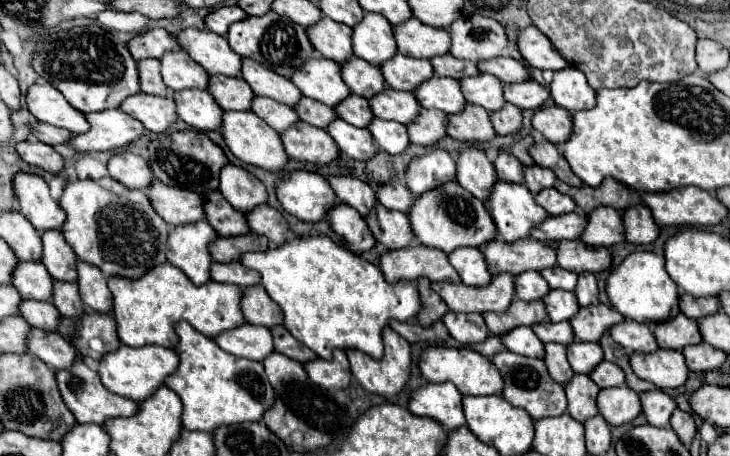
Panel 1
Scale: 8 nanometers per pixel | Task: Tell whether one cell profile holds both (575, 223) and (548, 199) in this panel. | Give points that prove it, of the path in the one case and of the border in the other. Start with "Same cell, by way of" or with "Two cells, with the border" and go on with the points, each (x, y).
Two cells, with the border (549, 215), (561, 216), (562, 214), (569, 214), (570, 212), (578, 212)

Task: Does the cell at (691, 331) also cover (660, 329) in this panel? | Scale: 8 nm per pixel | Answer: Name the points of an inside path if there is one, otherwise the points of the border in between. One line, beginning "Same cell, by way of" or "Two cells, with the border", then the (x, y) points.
Same cell, by way of (674, 339)

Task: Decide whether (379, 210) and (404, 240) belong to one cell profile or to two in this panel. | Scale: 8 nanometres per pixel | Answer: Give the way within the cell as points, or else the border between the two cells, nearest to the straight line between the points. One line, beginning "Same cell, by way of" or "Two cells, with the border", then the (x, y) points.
Same cell, by way of (391, 228)

